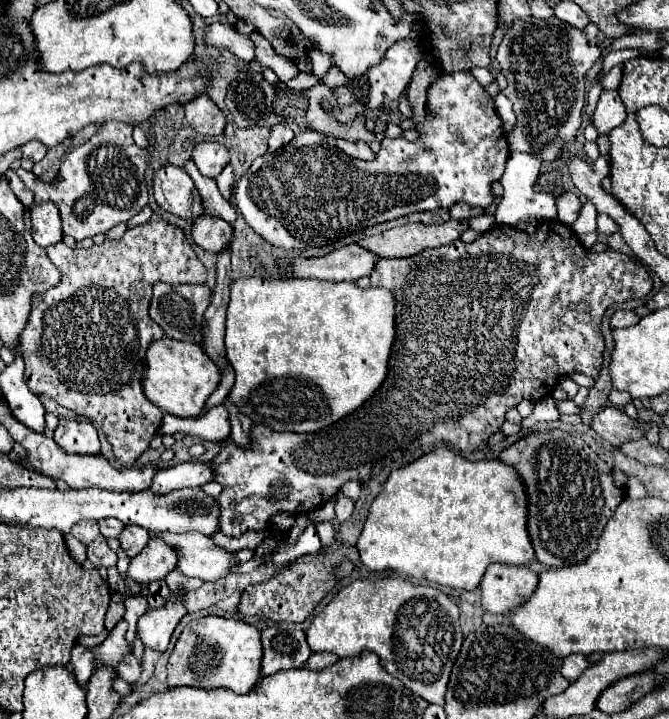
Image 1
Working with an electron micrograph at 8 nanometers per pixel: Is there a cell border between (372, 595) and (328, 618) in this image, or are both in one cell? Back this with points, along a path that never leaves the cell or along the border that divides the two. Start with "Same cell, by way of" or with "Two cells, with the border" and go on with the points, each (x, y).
Same cell, by way of (335, 611)

